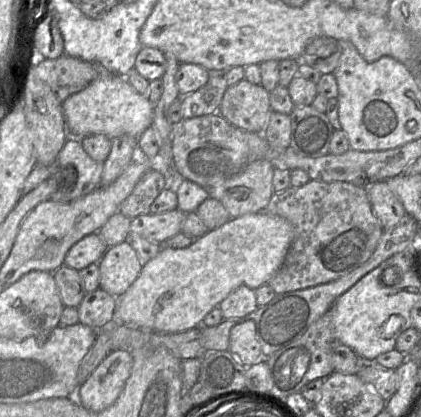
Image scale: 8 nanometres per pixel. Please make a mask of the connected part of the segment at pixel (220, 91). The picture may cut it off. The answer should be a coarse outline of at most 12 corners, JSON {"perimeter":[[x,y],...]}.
{"perimeter":[[223,73],[179,94],[182,118],[218,112],[228,87]]}

